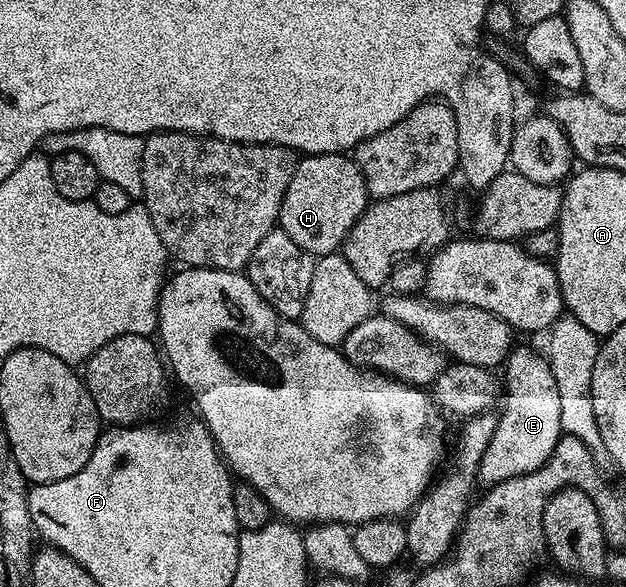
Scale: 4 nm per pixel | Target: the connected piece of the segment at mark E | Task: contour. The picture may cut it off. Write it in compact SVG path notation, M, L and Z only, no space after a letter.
M515 345L503 365L502 412L478 467L477 483L485 489L508 478L539 469L551 457L562 431L560 392L549 359L528 346Z

